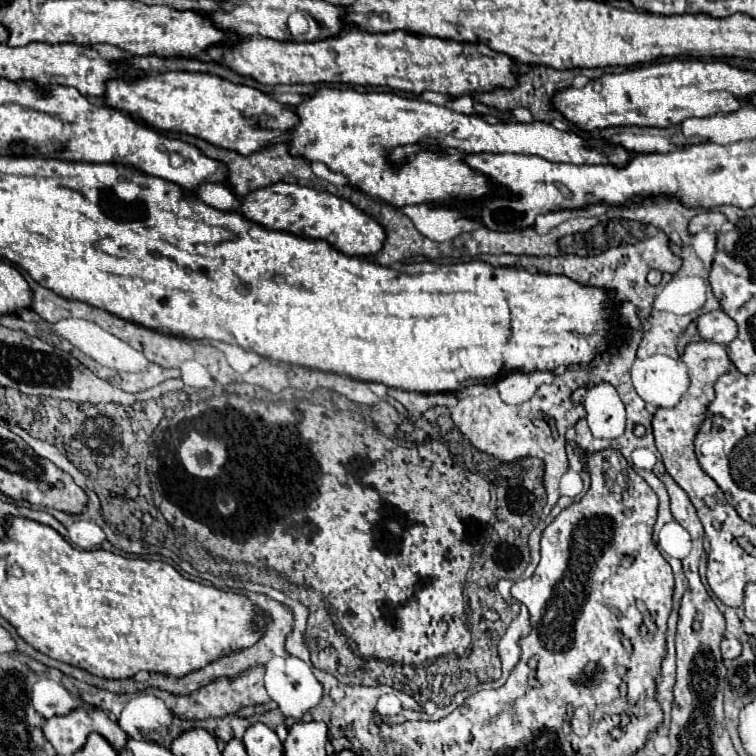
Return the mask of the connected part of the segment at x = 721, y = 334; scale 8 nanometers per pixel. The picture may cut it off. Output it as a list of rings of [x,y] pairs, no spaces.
[[[713,310],[697,316],[697,330],[703,340],[711,340],[727,346],[733,338],[737,338],[737,322],[729,318],[723,310]]]

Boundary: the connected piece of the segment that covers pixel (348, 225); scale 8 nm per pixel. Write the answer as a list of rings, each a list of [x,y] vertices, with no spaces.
[[[277,182],[267,188],[255,190],[249,196],[241,198],[239,212],[269,230],[283,230],[303,238],[325,240],[333,248],[349,256],[375,256],[381,252],[387,240],[387,230],[373,216],[369,216],[349,200],[299,184]]]

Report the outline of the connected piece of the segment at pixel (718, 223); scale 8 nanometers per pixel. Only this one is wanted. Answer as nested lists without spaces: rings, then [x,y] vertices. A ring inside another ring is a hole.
[[[707,210],[707,212],[701,212],[701,214],[691,218],[689,232],[697,234],[697,232],[707,230],[707,232],[717,234],[717,232],[721,232],[725,228],[725,224],[727,224],[727,218],[719,210]]]

